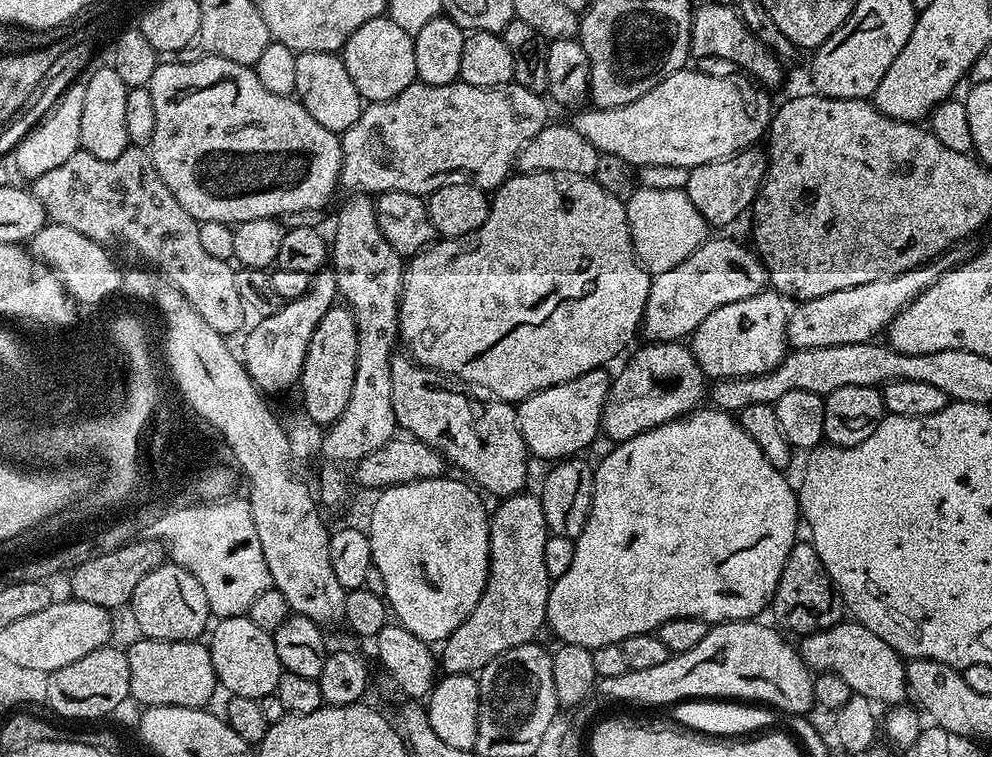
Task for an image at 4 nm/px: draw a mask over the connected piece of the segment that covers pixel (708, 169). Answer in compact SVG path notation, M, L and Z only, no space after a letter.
M759 147L743 148L732 156L727 156L714 162L706 162L691 169L689 181L684 186L684 192L694 202L698 214L713 229L724 228L732 224L740 215L751 209L760 184L764 181L764 172L768 168L768 157Z

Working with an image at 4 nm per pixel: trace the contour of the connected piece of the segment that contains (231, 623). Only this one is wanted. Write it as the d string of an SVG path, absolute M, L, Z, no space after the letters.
M247 614L226 617L217 624L217 628L215 625L210 632L212 640L208 644L208 653L214 662L219 687L223 691L225 688L225 693L251 700L260 701L263 696L273 695L282 669L278 662L278 650L274 650L271 632L254 626Z

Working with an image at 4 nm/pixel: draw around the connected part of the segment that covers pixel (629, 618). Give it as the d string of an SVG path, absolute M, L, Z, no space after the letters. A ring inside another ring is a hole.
M701 406L677 420L654 426L629 440L621 440L613 448L616 449L606 453L592 473L592 505L586 518L586 526L582 526L582 534L575 541L574 562L570 562L570 570L566 570L562 578L551 581L548 590L546 624L549 629L552 627L557 641L594 649L621 643L634 634L655 633L656 629L674 618L698 618L711 626L725 624L727 620L751 620L759 617L759 612L771 605L772 596L776 593L782 570L786 566L786 558L790 558L790 550L798 542L796 523L799 525L802 517L797 489L788 485L781 469L770 466L770 461L766 454L762 454L758 442L754 442L754 438L750 438L750 434L742 430L739 419L735 415L721 412L715 406Z

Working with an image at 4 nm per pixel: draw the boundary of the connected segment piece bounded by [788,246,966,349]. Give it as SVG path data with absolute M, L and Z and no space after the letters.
M957 246L939 257L938 262L929 262L918 268L892 276L889 280L866 282L866 286L854 286L850 290L834 290L822 298L797 303L788 317L788 343L793 349L817 348L818 346L850 346L866 344L877 339L893 318L918 294L922 294L943 273L961 263L966 252Z

